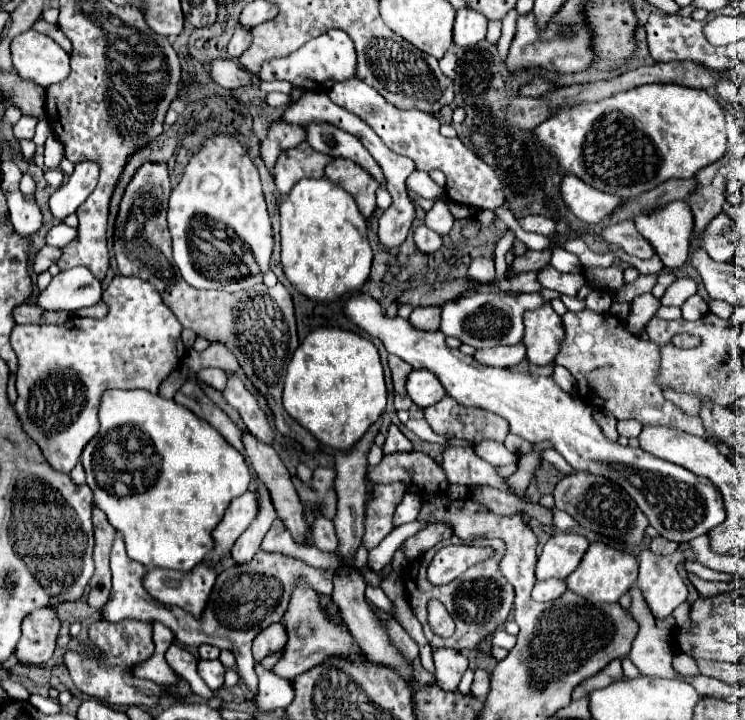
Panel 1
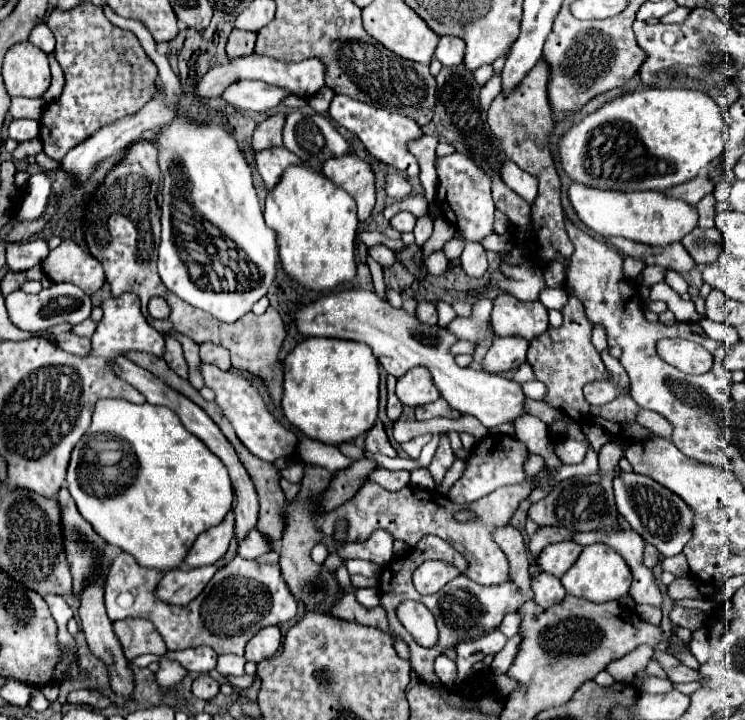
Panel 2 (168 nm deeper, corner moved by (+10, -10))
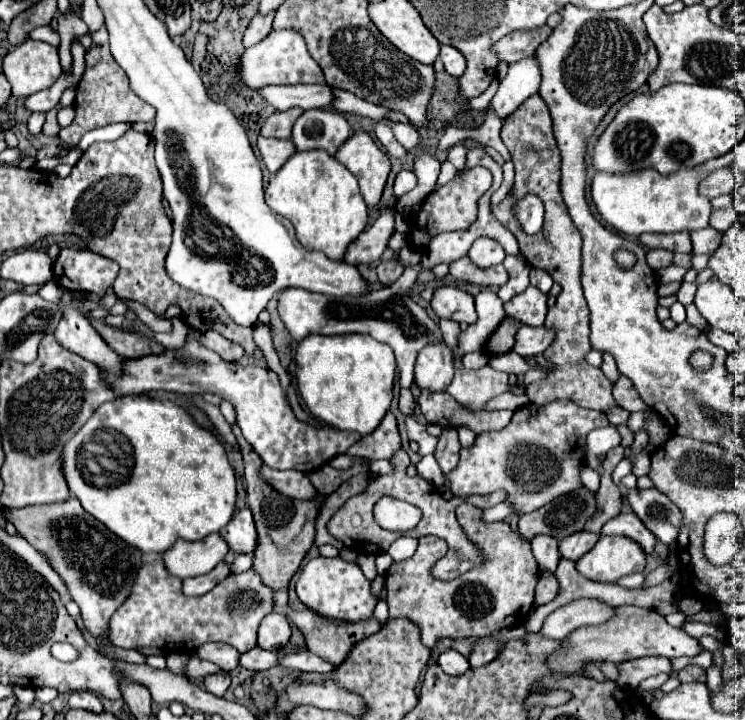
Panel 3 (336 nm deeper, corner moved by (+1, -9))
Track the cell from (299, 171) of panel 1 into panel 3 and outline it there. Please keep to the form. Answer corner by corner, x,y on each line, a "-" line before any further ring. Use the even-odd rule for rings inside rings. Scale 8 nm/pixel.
259,136
257,146
259,146
261,158
271,174
275,174
287,162
287,158
295,152
295,144
291,140
277,140
277,138

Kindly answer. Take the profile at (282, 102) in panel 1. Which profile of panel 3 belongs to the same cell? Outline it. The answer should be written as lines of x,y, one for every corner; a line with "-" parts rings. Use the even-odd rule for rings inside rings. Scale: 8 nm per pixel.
309,110
299,116
293,126
293,142
297,150
321,148
335,154
349,138
351,128
343,114
335,110

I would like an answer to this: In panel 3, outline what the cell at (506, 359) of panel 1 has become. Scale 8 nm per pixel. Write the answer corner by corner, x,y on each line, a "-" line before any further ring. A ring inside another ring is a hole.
523,326
519,332
517,332
517,342
513,346
513,352
521,354
521,356
537,356
541,352
547,350
547,346
551,346
551,342
555,340
553,336
555,332
545,328
545,326

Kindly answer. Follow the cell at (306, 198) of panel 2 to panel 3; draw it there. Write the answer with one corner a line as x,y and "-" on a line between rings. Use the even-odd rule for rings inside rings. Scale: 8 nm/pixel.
297,150
265,190
271,210
291,220
297,240
309,250
321,250
331,260
343,260
347,246
367,226
367,204
359,192
357,178
325,150

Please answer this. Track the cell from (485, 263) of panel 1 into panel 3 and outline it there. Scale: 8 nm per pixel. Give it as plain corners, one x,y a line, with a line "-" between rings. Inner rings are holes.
477,238
469,250
469,258
481,266
481,268
487,268
487,266
493,266
493,264
501,264
503,258
505,258
505,250
501,248
499,242
495,242
493,238

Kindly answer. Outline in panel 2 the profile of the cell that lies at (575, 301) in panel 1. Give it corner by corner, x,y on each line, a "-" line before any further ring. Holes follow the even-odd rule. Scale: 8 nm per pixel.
544,289
540,293
540,303
546,305
548,309
562,311
564,305
568,303
568,293
564,289

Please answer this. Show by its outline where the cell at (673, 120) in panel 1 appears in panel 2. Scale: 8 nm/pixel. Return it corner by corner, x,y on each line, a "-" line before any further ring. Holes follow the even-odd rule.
650,89
608,101
558,139
564,173
586,187
608,191
666,191
698,177
724,151
724,117
710,95
688,89

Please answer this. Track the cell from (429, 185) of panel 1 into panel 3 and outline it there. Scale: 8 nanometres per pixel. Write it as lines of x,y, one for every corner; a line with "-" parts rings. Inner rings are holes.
403,170
395,178
395,198
401,198
403,194
411,192
417,186
417,178
411,170

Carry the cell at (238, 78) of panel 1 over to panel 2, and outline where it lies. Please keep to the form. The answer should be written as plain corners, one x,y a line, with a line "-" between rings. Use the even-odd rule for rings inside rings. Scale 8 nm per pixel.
234,81
224,89
222,99
240,111
268,111
286,95
288,91
280,91
262,81

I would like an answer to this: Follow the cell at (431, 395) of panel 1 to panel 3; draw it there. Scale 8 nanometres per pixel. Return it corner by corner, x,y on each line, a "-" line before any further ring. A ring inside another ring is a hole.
443,344
425,346
415,364
415,382
419,388
427,390
445,390
453,380
453,354

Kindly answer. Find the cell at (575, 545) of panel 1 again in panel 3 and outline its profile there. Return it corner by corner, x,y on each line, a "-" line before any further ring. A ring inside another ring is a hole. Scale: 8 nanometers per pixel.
587,530
575,532
569,538
563,538
559,542
561,556
569,558
569,560
579,560
585,552
589,552
595,546
597,540
599,540
599,534
593,534
593,532
587,532

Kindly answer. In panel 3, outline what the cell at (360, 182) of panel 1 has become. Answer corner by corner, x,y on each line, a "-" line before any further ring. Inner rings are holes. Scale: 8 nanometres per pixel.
357,130
339,146
335,158
357,176
361,194
367,206
373,208
379,202
387,176
391,172
387,154
365,130

